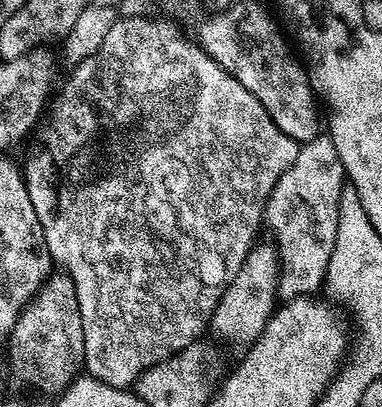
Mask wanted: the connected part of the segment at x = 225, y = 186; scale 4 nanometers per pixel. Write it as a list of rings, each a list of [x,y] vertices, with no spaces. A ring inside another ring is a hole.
[[[146,16],[146,17],[142,17],[142,18],[123,18],[123,17],[119,17],[119,18],[118,18],[118,19],[117,19],[117,22],[116,22],[116,23],[115,23],[115,24],[114,24],[114,26],[113,26],[113,27],[112,27],[112,28],[111,28],[111,30],[110,30],[110,31],[109,31],[109,32],[108,32],[108,34],[107,34],[107,36],[105,36],[105,37],[104,37],[104,39],[103,39],[103,44],[100,44],[100,45],[99,45],[99,50],[98,50],[98,51],[97,51],[97,52],[95,52],[95,54],[94,54],[94,55],[91,55],[91,57],[90,57],[90,58],[87,58],[87,59],[84,59],[84,60],[82,60],[82,62],[81,62],[81,63],[79,63],[79,64],[77,64],[77,65],[76,65],[76,66],[74,66],[74,67],[72,67],[72,70],[71,70],[71,74],[73,74],[73,75],[71,75],[71,76],[70,76],[70,78],[69,78],[69,79],[67,79],[67,80],[66,80],[66,82],[65,82],[65,87],[63,87],[63,88],[62,88],[62,90],[61,90],[61,95],[59,95],[59,96],[58,96],[58,98],[57,98],[57,103],[55,103],[55,104],[54,104],[54,106],[53,106],[53,111],[51,111],[51,110],[52,110],[52,106],[51,106],[51,109],[50,109],[50,110],[49,110],[49,111],[48,111],[48,114],[49,114],[49,113],[50,113],[50,114],[49,114],[49,119],[47,119],[47,118],[48,118],[48,114],[47,114],[47,117],[46,117],[46,118],[45,118],[45,119],[44,119],[44,122],[45,122],[45,121],[46,121],[46,122],[45,122],[45,127],[43,127],[43,126],[44,126],[44,122],[43,122],[43,125],[42,125],[42,126],[41,126],[41,127],[40,127],[40,130],[41,130],[41,129],[42,129],[42,130],[41,130],[41,143],[39,143],[39,144],[38,144],[38,146],[37,146],[37,151],[35,151],[35,152],[34,152],[34,154],[33,154],[33,155],[31,155],[31,156],[30,156],[30,158],[29,158],[29,159],[27,159],[27,160],[26,160],[26,162],[25,162],[25,164],[24,164],[24,163],[23,163],[23,175],[24,175],[24,177],[25,177],[25,187],[26,187],[26,188],[27,188],[27,192],[28,192],[28,193],[29,193],[29,195],[30,195],[30,196],[31,196],[31,204],[32,204],[32,205],[33,205],[33,207],[34,207],[34,208],[35,208],[35,216],[39,216],[39,224],[40,224],[40,225],[41,225],[41,227],[42,227],[42,228],[43,228],[43,236],[44,236],[44,237],[45,237],[45,243],[46,243],[46,244],[47,244],[47,248],[48,248],[48,249],[49,249],[49,257],[50,257],[50,258],[52,258],[52,259],[53,259],[53,261],[54,261],[54,263],[56,263],[56,265],[57,265],[57,266],[58,266],[58,267],[60,267],[60,269],[61,269],[61,270],[62,270],[62,271],[64,271],[64,273],[66,273],[66,274],[68,274],[68,275],[69,275],[69,279],[70,279],[70,280],[71,280],[71,281],[73,281],[73,283],[74,283],[74,284],[75,284],[75,296],[76,296],[76,297],[77,297],[77,299],[78,299],[78,300],[79,300],[79,316],[80,316],[80,317],[81,317],[81,319],[82,319],[82,320],[83,320],[83,340],[84,340],[84,362],[85,362],[85,364],[84,364],[84,367],[83,367],[83,368],[84,368],[84,371],[85,371],[85,372],[86,372],[86,373],[87,373],[87,374],[88,374],[88,377],[91,377],[91,378],[95,378],[95,379],[97,379],[97,380],[101,380],[101,381],[102,381],[102,382],[103,382],[103,383],[105,383],[105,384],[110,384],[110,386],[111,386],[111,387],[119,387],[119,388],[121,388],[121,389],[128,389],[128,388],[129,388],[129,387],[132,387],[132,386],[133,386],[133,385],[134,385],[134,384],[135,384],[135,383],[136,383],[136,381],[137,381],[137,378],[138,378],[138,377],[139,377],[139,376],[140,376],[140,375],[141,375],[141,374],[142,374],[142,372],[143,372],[143,371],[145,371],[145,370],[146,370],[146,369],[147,369],[147,368],[149,368],[149,367],[153,367],[153,366],[154,366],[154,365],[155,365],[155,364],[157,364],[157,363],[159,363],[159,362],[161,362],[161,361],[163,361],[163,359],[167,359],[167,358],[170,358],[170,357],[171,357],[171,355],[175,355],[175,354],[177,354],[177,353],[178,353],[178,352],[180,352],[180,351],[182,351],[182,350],[183,350],[183,348],[185,348],[185,347],[187,347],[187,346],[190,346],[190,344],[192,344],[192,343],[193,343],[193,342],[196,342],[196,341],[198,341],[198,339],[200,339],[200,338],[201,338],[201,337],[202,337],[202,335],[201,335],[201,333],[202,333],[202,334],[203,334],[203,335],[204,335],[204,334],[205,334],[205,333],[206,333],[206,330],[207,330],[207,327],[208,327],[208,324],[209,324],[209,318],[210,318],[210,317],[211,317],[211,315],[213,315],[213,313],[214,313],[214,312],[215,312],[215,308],[216,308],[216,307],[217,307],[217,305],[218,305],[218,304],[219,304],[219,296],[223,296],[223,292],[224,292],[224,291],[225,291],[225,289],[226,289],[226,288],[227,288],[227,284],[231,284],[231,280],[232,280],[232,279],[233,279],[233,277],[234,277],[234,276],[235,276],[235,272],[239,272],[239,268],[243,268],[243,264],[244,264],[244,263],[245,263],[245,258],[244,258],[244,257],[243,257],[243,248],[239,248],[239,240],[237,240],[237,244],[235,244],[235,238],[229,238],[229,230],[235,230],[235,228],[245,228],[245,224],[255,224],[255,214],[253,214],[253,210],[251,210],[251,208],[249,208],[249,204],[247,204],[247,202],[245,202],[245,198],[243,198],[243,196],[241,196],[241,198],[239,198],[239,194],[241,194],[241,190],[235,190],[235,188],[233,188],[233,186],[237,186],[237,184],[235,184],[235,182],[231,182],[231,180],[229,180],[229,178],[227,178],[227,180],[225,180],[225,178],[223,178],[223,180],[221,180],[221,178],[219,178],[219,182],[217,182],[217,180],[213,180],[213,178],[201,178],[201,176],[205,176],[205,172],[207,172],[207,174],[209,174],[209,172],[211,172],[211,168],[213,168],[213,164],[215,164],[215,160],[211,160],[211,154],[213,154],[213,156],[215,156],[215,150],[217,150],[217,154],[227,154],[227,160],[229,160],[229,158],[235,158],[235,156],[245,156],[245,154],[247,154],[247,152],[245,152],[245,150],[247,150],[247,148],[257,148],[257,146],[255,146],[255,144],[257,144],[257,142],[251,142],[251,136],[255,136],[255,138],[261,138],[261,142],[259,142],[259,144],[265,144],[265,142],[263,142],[263,140],[283,140],[283,156],[285,156],[285,154],[289,154],[289,152],[297,152],[297,151],[298,151],[298,149],[299,149],[299,148],[298,148],[298,145],[297,145],[297,144],[296,144],[296,143],[295,143],[295,142],[293,142],[293,141],[291,141],[291,140],[290,140],[290,138],[289,138],[289,137],[288,137],[288,136],[286,136],[286,134],[285,134],[285,133],[284,133],[284,132],[282,132],[282,130],[280,130],[280,128],[278,128],[278,126],[277,126],[277,125],[276,125],[276,124],[275,124],[275,120],[271,120],[271,116],[270,116],[270,115],[269,115],[269,113],[268,113],[268,112],[267,112],[267,108],[263,108],[263,104],[259,104],[259,100],[255,100],[255,96],[251,96],[251,92],[247,92],[247,88],[243,88],[243,84],[239,84],[239,80],[235,80],[235,76],[231,76],[231,75],[230,75],[230,74],[229,74],[229,73],[228,73],[228,72],[227,72],[227,71],[225,71],[225,70],[224,70],[224,69],[223,69],[223,68],[219,68],[219,64],[215,64],[215,60],[211,60],[211,56],[207,56],[207,52],[206,52],[206,51],[205,51],[205,50],[204,50],[204,48],[202,48],[202,47],[201,47],[201,46],[198,46],[198,45],[197,45],[197,43],[196,43],[196,41],[194,41],[194,39],[193,39],[193,38],[192,38],[192,37],[189,37],[189,38],[184,38],[184,36],[183,36],[183,35],[181,35],[181,30],[180,30],[180,28],[179,28],[179,27],[177,27],[177,26],[172,26],[172,24],[171,24],[171,23],[169,23],[169,22],[164,22],[164,20],[163,20],[163,19],[161,19],[161,18],[153,18],[153,17],[154,17],[154,16]],[[159,190],[171,190],[171,192],[177,192],[177,194],[175,194],[175,196],[173,196],[173,194],[171,194],[171,196],[169,196],[169,194],[161,194],[161,196],[159,196]],[[209,190],[221,190],[221,192],[223,192],[223,194],[219,194],[219,196],[227,196],[227,198],[209,198],[209,196],[213,196],[213,194],[211,194],[211,192],[209,192]],[[151,192],[153,192],[153,194],[155,194],[155,196],[159,196],[159,198],[161,198],[161,200],[159,200],[159,204],[161,204],[161,206],[163,206],[163,204],[165,204],[165,206],[167,206],[167,204],[171,204],[171,202],[175,202],[175,200],[177,200],[177,198],[179,198],[179,200],[181,200],[181,196],[183,196],[183,206],[189,206],[189,208],[187,208],[187,212],[195,212],[195,218],[193,218],[193,220],[187,220],[187,222],[185,222],[185,220],[183,220],[183,222],[179,222],[179,230],[181,230],[181,224],[183,224],[183,234],[181,234],[181,232],[177,232],[177,234],[175,234],[175,232],[171,232],[171,226],[169,226],[169,232],[167,232],[167,230],[159,230],[159,236],[157,236],[157,238],[159,238],[159,244],[157,244],[157,246],[147,246],[147,244],[143,244],[143,246],[137,246],[137,242],[141,242],[141,240],[143,240],[143,242],[149,242],[149,240],[147,240],[147,238],[145,238],[145,234],[137,234],[137,232],[145,232],[145,226],[141,226],[141,228],[143,228],[143,230],[141,230],[141,228],[139,228],[139,226],[137,226],[137,220],[139,220],[139,218],[137,218],[137,212],[139,212],[139,210],[137,210],[137,202],[141,202],[141,196],[145,196],[145,194],[151,194]]]

